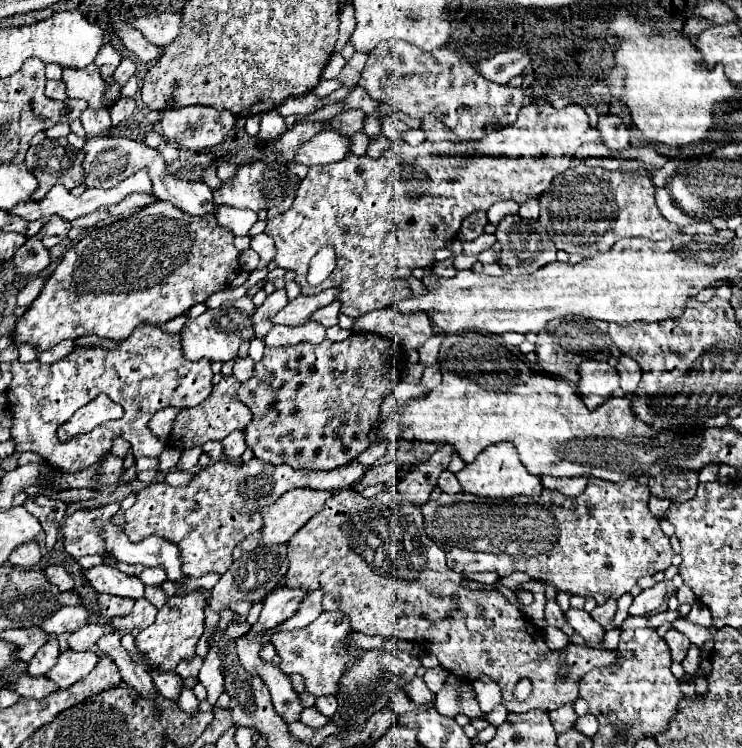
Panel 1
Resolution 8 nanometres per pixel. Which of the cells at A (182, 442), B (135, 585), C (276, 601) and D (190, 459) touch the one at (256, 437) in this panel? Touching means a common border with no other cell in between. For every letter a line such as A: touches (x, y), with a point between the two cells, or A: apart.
A: touches (245, 405)
B: apart
C: apart
D: apart

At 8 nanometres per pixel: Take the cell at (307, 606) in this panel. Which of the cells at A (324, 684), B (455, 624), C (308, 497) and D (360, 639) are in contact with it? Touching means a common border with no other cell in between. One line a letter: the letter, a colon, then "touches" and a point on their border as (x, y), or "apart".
A: touches (301, 627)
B: touches (322, 596)
C: apart
D: apart

